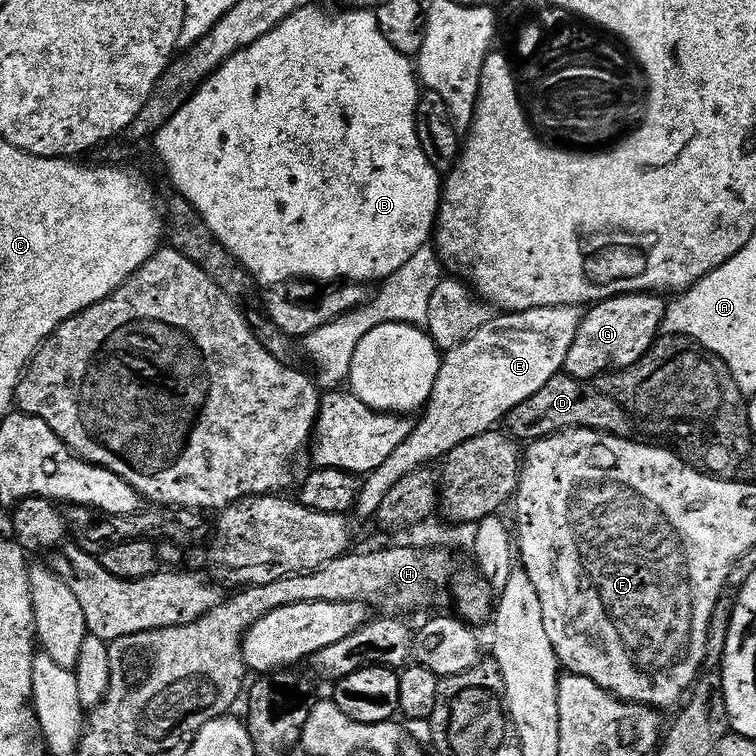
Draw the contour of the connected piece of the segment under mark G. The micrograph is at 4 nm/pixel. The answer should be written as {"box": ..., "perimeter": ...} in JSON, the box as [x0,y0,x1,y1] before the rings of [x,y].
{"box":[564,294,666,381],"perimeter":[[[629,294],[627,296],[615,296],[612,300],[602,300],[598,304],[591,305],[583,313],[580,321],[580,329],[574,338],[574,346],[566,357],[564,372],[576,380],[595,381],[613,370],[631,368],[637,364],[656,343],[665,323],[666,308],[660,305],[661,297],[656,294]]]}

